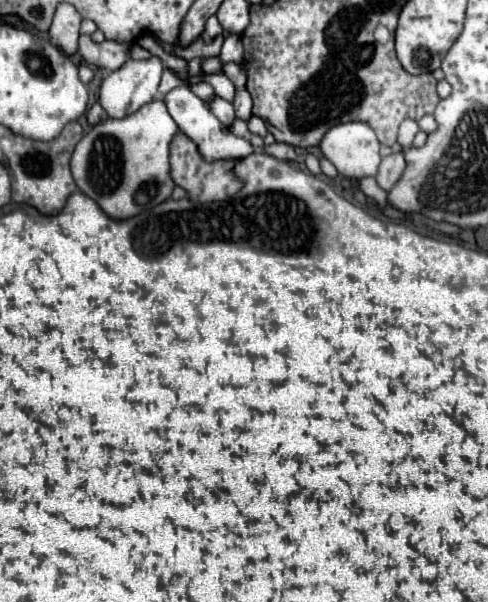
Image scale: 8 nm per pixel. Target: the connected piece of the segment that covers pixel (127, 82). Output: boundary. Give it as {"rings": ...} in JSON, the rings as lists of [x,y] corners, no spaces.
{"rings":[[[152,56],[150,60],[132,60],[130,58],[122,68],[118,68],[116,72],[110,72],[100,86],[100,104],[102,104],[104,112],[108,114],[108,118],[112,118],[112,120],[126,118],[130,114],[134,114],[140,106],[152,102],[158,94],[162,70],[164,68],[162,68],[160,58]]]}

